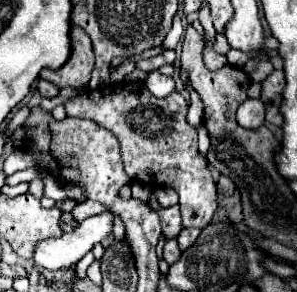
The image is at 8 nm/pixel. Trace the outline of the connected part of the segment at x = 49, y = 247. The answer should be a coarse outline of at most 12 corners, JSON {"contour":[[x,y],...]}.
{"contour":[[112,215],[38,241],[32,259],[48,271],[74,267],[110,233]]}

